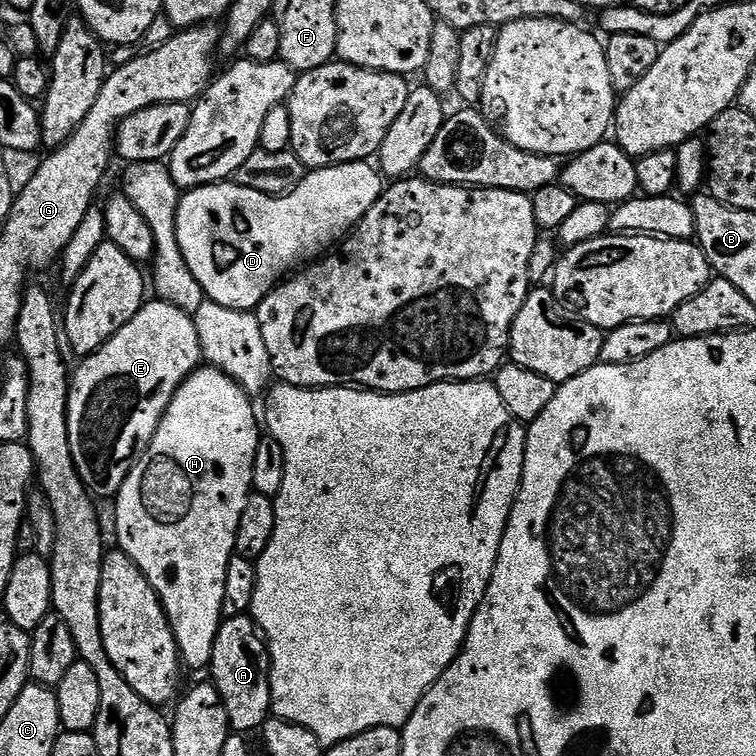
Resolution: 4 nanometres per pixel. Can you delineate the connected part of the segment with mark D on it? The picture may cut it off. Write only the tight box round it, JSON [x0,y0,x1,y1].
[176,162,386,312]

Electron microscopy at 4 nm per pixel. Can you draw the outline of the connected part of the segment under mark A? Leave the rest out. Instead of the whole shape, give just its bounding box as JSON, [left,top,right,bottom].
[210,615,272,734]

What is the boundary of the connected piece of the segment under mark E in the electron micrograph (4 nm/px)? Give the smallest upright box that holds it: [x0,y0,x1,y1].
[68,298,202,497]

